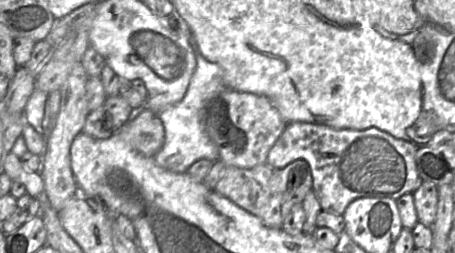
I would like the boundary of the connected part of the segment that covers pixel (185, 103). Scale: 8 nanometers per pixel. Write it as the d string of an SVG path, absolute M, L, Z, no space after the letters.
M196 47L195 59L196 66L183 99L157 113L164 126L165 140L154 160L158 166L174 173L187 173L188 168L199 159L209 159L212 162L219 160L218 149L201 122L201 109L209 99L230 88L226 88L223 82L222 68L203 57Z

